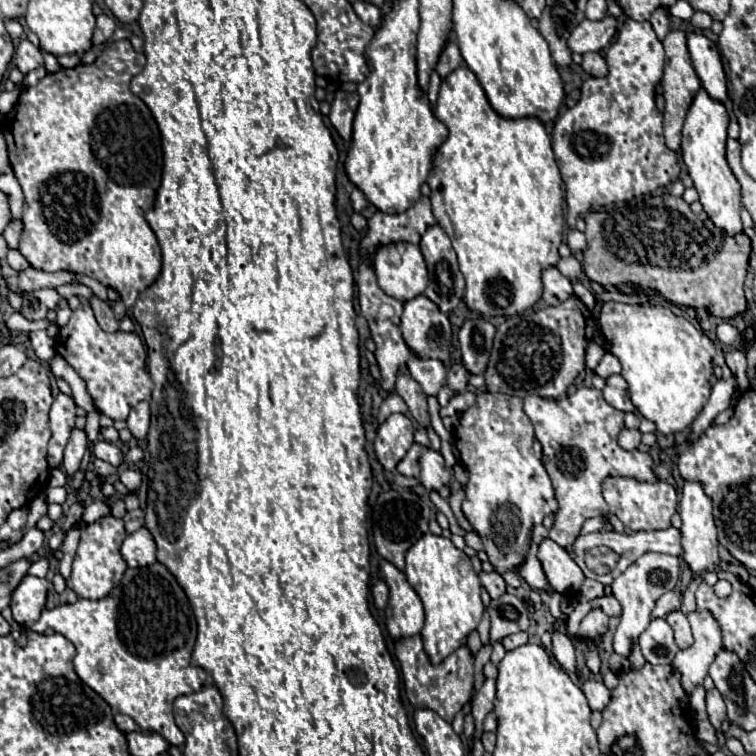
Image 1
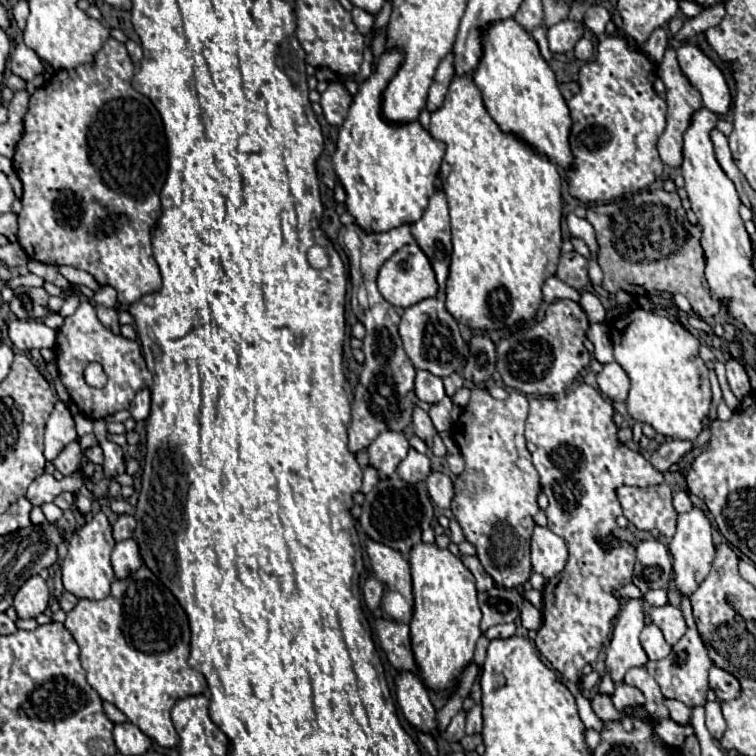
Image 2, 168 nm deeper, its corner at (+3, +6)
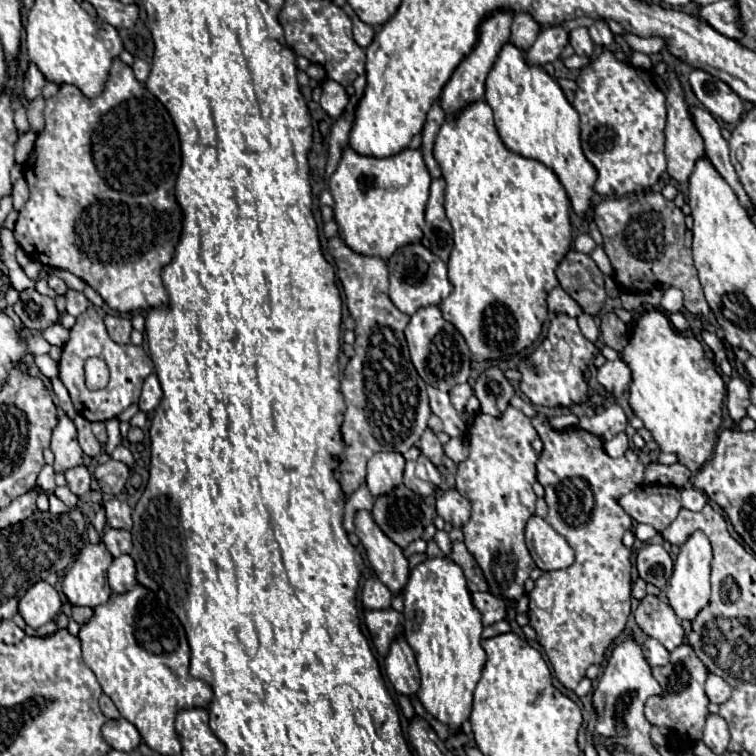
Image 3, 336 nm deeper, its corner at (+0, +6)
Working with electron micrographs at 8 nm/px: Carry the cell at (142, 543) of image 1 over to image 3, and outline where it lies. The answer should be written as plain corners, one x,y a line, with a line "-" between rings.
121,555
113,559
107,571
107,579
109,579
109,587
113,589
113,593
127,593
129,589
133,589
137,585
133,559
129,555

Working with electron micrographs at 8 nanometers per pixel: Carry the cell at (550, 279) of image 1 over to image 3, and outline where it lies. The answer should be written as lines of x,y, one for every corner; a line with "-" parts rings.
555,287
549,297
547,297
547,305
549,305
549,311
553,313
565,313
569,317
577,317
581,315
581,307
561,289
561,287

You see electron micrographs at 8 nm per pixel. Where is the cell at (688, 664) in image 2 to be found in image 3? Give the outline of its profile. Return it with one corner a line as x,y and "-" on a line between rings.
679,645
671,653
669,665
653,667
653,677
659,681
663,693
661,693
661,697
651,697
645,703
645,717
651,725
669,729
669,733
671,733
669,749
673,753
679,753
685,747
693,747
703,735
703,727
705,727
705,719
707,719
707,705
709,705
709,699
705,695
707,675
709,675
707,669
703,667
703,663
699,661
699,657
693,653
693,649
689,645

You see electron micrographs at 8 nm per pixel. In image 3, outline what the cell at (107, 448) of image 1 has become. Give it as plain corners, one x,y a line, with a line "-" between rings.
109,459
107,463
97,465
95,479
97,479
103,493
117,497
125,489
125,483
129,479
129,469
125,463

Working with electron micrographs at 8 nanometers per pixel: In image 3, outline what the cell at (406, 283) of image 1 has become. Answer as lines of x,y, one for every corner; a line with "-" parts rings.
421,243
405,245
393,253
393,257
389,259
389,281
391,281
389,285
391,301
399,311
407,315
413,315
421,307
439,305
453,289
447,279
447,265

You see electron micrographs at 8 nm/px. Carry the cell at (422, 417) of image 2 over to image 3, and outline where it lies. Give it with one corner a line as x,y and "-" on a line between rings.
427,429
427,431
421,435
421,439
419,439
419,449
421,449
421,453
423,453
435,467
441,465
441,459
443,459
445,453
443,453
443,447
441,447
437,435
435,435
431,429

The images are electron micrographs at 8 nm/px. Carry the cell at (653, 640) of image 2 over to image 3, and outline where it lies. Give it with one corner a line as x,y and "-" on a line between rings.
649,637
643,645
643,653
645,653
645,661
649,661
649,667
659,667
669,663
669,651
657,639

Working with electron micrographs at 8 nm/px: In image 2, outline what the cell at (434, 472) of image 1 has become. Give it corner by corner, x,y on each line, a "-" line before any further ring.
432,471
428,477
426,477
426,487
428,487
428,493
432,497
432,501
438,505
438,507
448,507
452,497
454,497
454,487
452,487
452,481
448,475
440,473
440,471

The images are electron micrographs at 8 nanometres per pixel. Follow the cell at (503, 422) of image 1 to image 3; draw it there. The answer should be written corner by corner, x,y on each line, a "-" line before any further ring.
515,407
499,419
477,413
469,429
469,457
457,465
457,491
471,503
471,519
463,525
465,547
481,567
493,595
519,601
523,585
535,567
525,545
525,523
535,515
533,483
537,479
537,453
531,447
537,431

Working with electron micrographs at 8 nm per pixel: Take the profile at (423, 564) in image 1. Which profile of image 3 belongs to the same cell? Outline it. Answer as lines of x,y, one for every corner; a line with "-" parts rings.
437,557
419,563
403,589
405,639
415,651
421,673
417,697
427,713
455,735
471,715
473,691
487,661
481,647
481,613
473,607
463,571
449,559

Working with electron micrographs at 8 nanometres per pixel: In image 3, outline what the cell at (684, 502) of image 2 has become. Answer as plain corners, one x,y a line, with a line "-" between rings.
689,487
689,489
683,489
683,491
681,491
681,503
683,503
685,509
701,511
703,505
707,503
707,497
705,497
705,493
701,493
699,489

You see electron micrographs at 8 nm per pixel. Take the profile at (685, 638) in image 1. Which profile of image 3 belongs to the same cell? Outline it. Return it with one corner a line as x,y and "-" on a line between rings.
645,595
635,611
637,625
653,639
657,639
667,651
673,651
683,643
683,627
671,607
655,595

